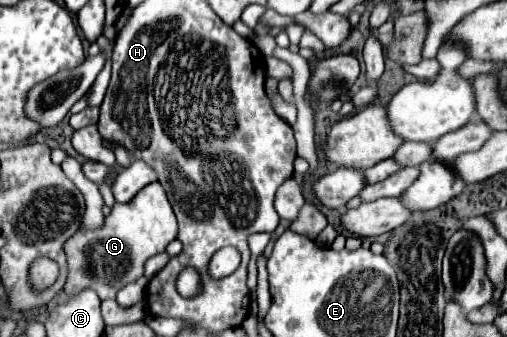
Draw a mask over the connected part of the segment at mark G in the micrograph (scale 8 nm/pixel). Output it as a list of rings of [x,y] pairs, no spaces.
[[[159,182],[145,186],[131,202],[115,204],[111,214],[105,218],[105,226],[95,232],[79,230],[67,240],[65,252],[69,262],[69,276],[65,292],[77,294],[91,288],[101,300],[115,298],[115,294],[129,282],[143,276],[143,266],[147,258],[161,254],[171,240],[177,238],[177,218]]]

